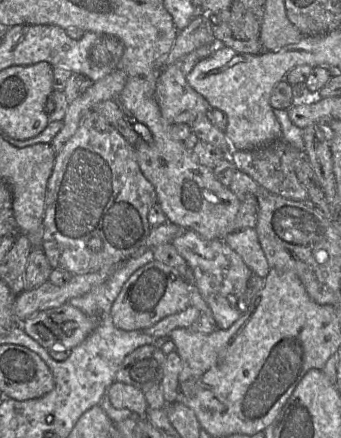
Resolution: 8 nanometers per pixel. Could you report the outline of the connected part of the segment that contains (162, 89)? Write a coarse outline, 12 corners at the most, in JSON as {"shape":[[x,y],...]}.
{"shape":[[202,46],[162,70],[155,98],[169,124],[191,125],[212,109],[188,84]]}

